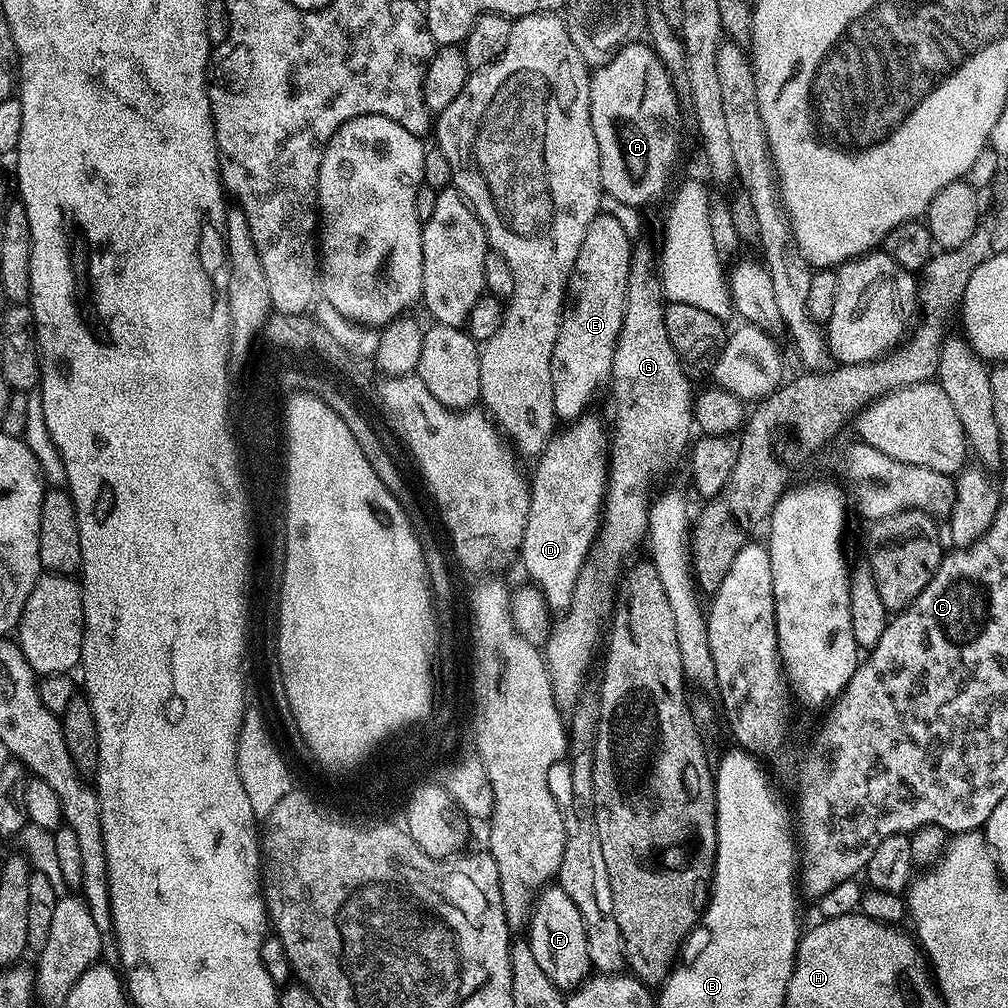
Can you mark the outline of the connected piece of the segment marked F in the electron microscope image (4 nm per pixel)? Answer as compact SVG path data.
M549 886L537 896L526 928L526 939L534 959L542 965L554 986L561 990L575 990L589 979L593 967L586 947L586 926L582 914L578 914L578 906L574 906L574 898L570 898L566 890Z

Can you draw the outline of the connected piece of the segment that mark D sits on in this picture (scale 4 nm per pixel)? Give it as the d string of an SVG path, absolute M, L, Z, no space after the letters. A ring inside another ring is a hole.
M588 415L577 416L553 435L535 461L536 473L530 476L530 510L519 559L522 564L524 560L525 570L536 578L534 580L541 586L548 603L560 610L567 608L572 601L576 579L600 530L604 494L608 490L610 436L607 431L604 433L604 424L598 417Z

